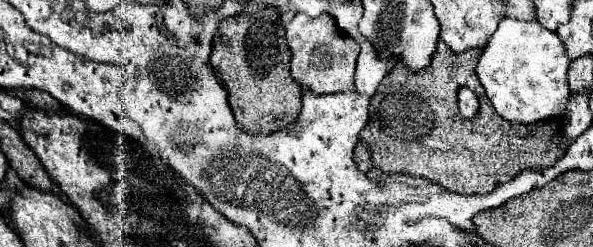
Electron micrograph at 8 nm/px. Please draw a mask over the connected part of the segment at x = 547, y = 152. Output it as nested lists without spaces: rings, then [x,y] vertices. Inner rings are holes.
[[[443,40],[437,42],[437,50],[433,52],[431,64],[423,70],[409,70],[403,62],[397,62],[389,76],[381,82],[375,98],[369,106],[369,122],[361,130],[363,142],[371,148],[373,166],[381,168],[385,174],[411,174],[421,176],[431,182],[441,184],[443,188],[459,194],[485,194],[491,192],[497,184],[509,182],[519,174],[521,170],[539,170],[553,166],[567,150],[565,134],[563,134],[563,120],[561,118],[549,118],[535,124],[519,124],[519,122],[507,122],[495,114],[491,108],[489,98],[485,96],[485,90],[475,74],[477,58],[481,56],[481,50],[469,50],[455,54]],[[461,86],[469,86],[479,100],[479,112],[473,118],[461,118],[459,106],[457,106],[457,90]]]

